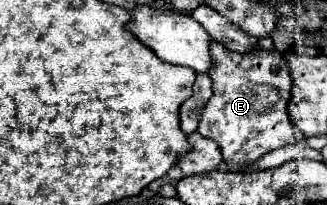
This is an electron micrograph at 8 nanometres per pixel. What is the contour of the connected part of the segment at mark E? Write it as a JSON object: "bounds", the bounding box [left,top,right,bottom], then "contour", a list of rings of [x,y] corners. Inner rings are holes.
{"bounds":[199,42,303,172],"contour":[[[211,42],[211,54],[213,54],[213,62],[215,62],[215,66],[209,72],[211,80],[213,80],[213,96],[201,112],[199,134],[217,142],[227,170],[231,170],[231,172],[245,170],[247,166],[257,162],[267,152],[283,148],[287,144],[301,142],[303,134],[299,128],[295,128],[295,124],[291,122],[291,114],[289,114],[291,74],[289,74],[289,66],[287,66],[285,58],[281,56],[281,52],[259,48],[259,50],[255,50],[255,54],[235,54],[235,52],[227,50],[225,46]]]}

